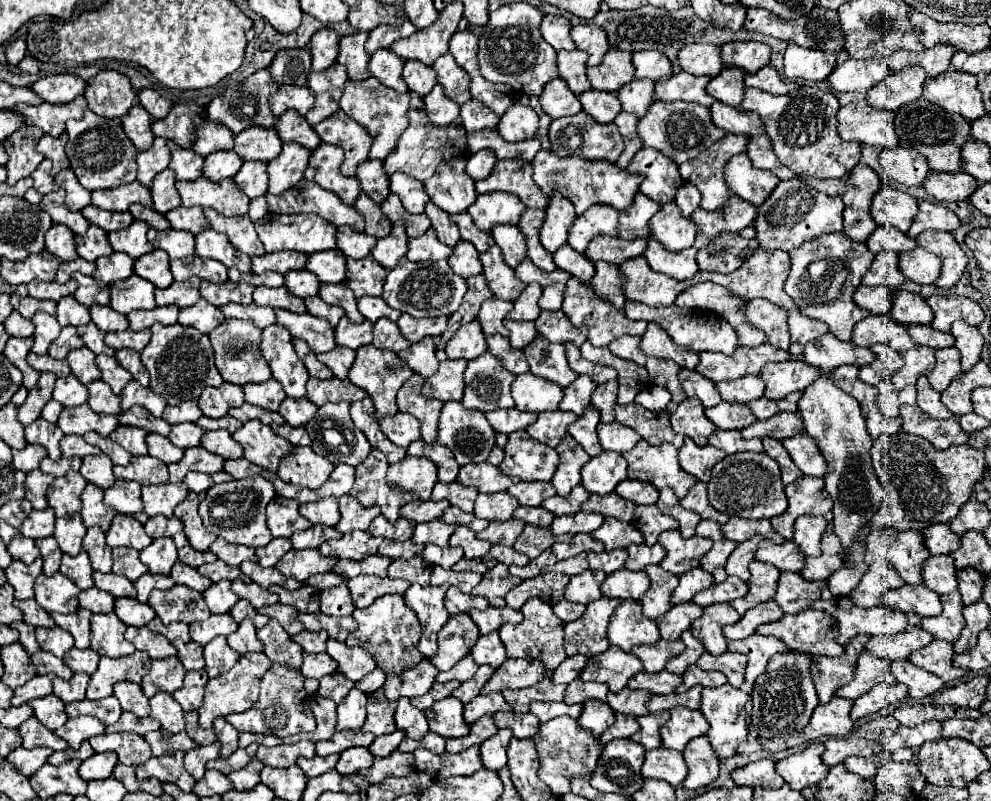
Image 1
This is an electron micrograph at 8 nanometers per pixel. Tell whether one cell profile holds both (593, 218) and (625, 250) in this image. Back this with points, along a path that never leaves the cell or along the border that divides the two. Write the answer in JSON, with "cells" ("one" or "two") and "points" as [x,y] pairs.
{"cells":"two","points":[[585,253],[587,246],[589,245],[589,242],[592,241],[594,237],[603,234],[608,235],[608,237],[615,237],[618,235]]}

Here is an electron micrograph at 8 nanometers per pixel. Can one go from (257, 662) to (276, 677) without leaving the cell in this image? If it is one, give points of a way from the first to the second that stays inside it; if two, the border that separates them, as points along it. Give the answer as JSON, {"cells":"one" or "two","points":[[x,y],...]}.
{"cells":"two","points":[[225,717],[229,714],[246,712],[257,702],[260,696],[261,680],[267,673],[267,670],[271,668],[272,663]]}

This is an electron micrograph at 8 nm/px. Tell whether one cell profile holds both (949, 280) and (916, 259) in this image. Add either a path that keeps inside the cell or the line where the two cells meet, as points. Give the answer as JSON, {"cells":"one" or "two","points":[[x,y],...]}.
{"cells":"two","points":[[918,245],[926,251],[941,257],[942,270],[935,285]]}

